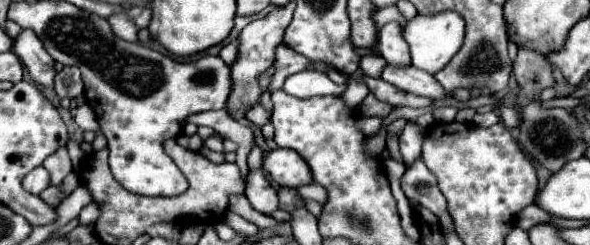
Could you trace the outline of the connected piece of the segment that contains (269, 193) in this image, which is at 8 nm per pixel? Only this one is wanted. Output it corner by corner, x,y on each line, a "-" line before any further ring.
261,169
249,171
247,175
247,185
245,185
245,195
249,199
249,203
253,205
253,209
257,209
259,213
273,213
279,209
279,197
277,191
269,185
269,181
263,177

